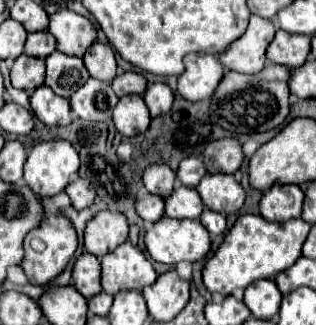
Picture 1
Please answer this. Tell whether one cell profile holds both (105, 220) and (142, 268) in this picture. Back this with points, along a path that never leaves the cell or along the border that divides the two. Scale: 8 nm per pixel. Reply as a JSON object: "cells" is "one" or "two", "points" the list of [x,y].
{"cells":"two","points":[[100,260],[102,257],[104,257],[104,255],[108,255],[108,253],[115,251],[120,245],[122,245],[122,243],[125,243],[128,240]]}

